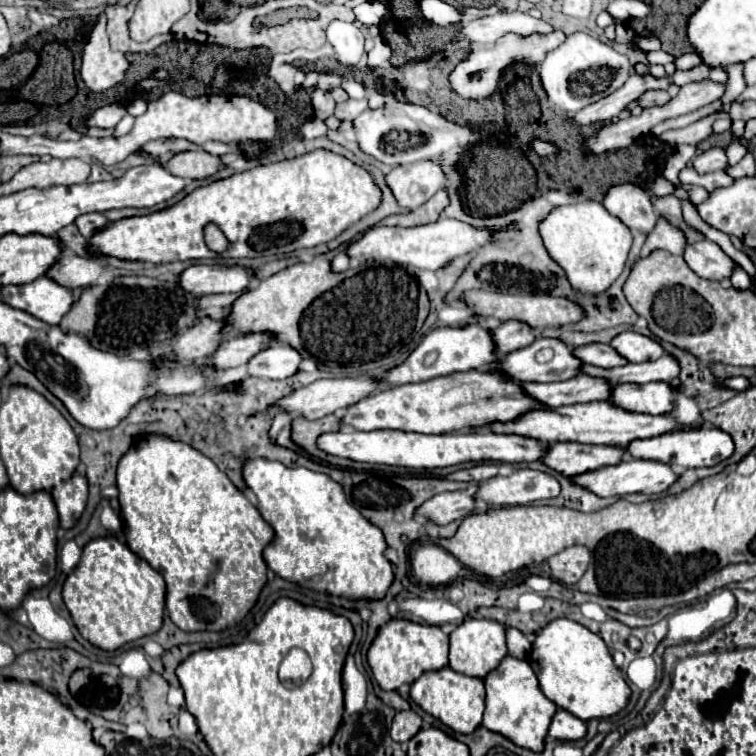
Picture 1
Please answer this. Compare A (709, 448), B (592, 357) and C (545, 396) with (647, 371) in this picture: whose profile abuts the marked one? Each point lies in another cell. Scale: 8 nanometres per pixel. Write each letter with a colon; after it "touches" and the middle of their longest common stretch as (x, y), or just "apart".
A: apart
B: touches (603, 367)
C: touches (598, 377)

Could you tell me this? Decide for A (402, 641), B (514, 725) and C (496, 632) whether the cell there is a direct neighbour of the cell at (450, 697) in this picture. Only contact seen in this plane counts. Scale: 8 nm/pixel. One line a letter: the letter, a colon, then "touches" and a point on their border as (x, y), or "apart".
A: touches (426, 671)
B: touches (484, 700)
C: touches (464, 673)

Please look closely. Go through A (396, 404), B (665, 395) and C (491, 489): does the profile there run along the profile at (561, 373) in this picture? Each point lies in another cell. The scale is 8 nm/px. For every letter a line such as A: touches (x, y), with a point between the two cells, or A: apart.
A: touches (505, 374)
B: apart
C: apart

